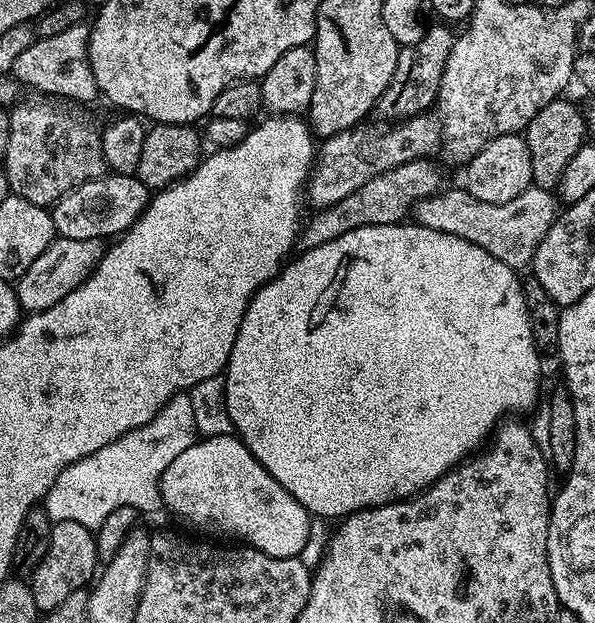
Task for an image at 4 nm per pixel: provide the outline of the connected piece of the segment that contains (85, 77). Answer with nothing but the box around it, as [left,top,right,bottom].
[17,24,98,102]

